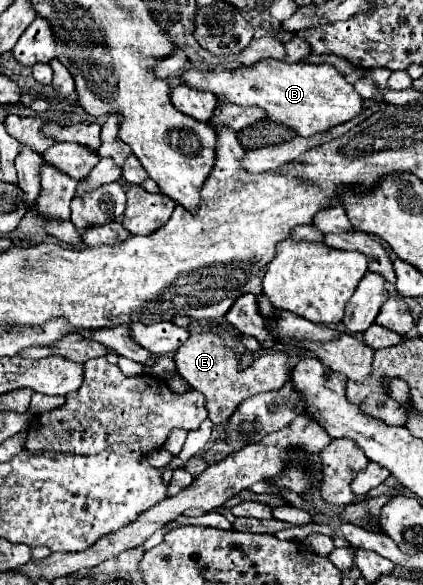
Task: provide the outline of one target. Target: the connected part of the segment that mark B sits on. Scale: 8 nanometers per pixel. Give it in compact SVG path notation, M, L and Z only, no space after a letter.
M265 58L253 66L243 66L233 72L223 68L213 72L189 68L183 74L183 80L193 88L205 88L213 92L227 104L261 106L267 110L273 122L285 124L305 138L327 132L329 128L345 124L347 120L353 120L365 112L359 92L329 64L285 64L275 58Z

